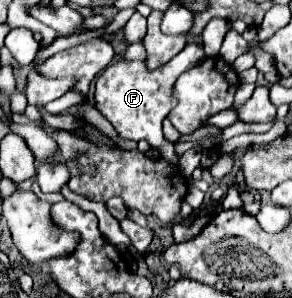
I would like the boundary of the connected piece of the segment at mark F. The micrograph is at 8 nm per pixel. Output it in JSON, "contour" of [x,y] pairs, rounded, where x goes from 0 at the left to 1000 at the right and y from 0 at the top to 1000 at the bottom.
{"contour":[[[647,141],[599,195],[586,195],[572,215],[531,235],[510,235],[503,215],[483,201],[428,201],[428,195],[394,201],[387,215],[373,215],[332,248],[325,309],[318,309],[325,362],[387,416],[408,463],[462,470],[462,477],[503,470],[524,497],[551,510],[551,523],[586,557],[613,557],[613,530],[592,503],[592,483],[558,463],[551,409],[606,356],[599,295],[592,295],[599,268],[613,262],[620,242],[634,242],[640,228],[661,228],[695,195],[702,195],[695,161],[675,141]]]}

